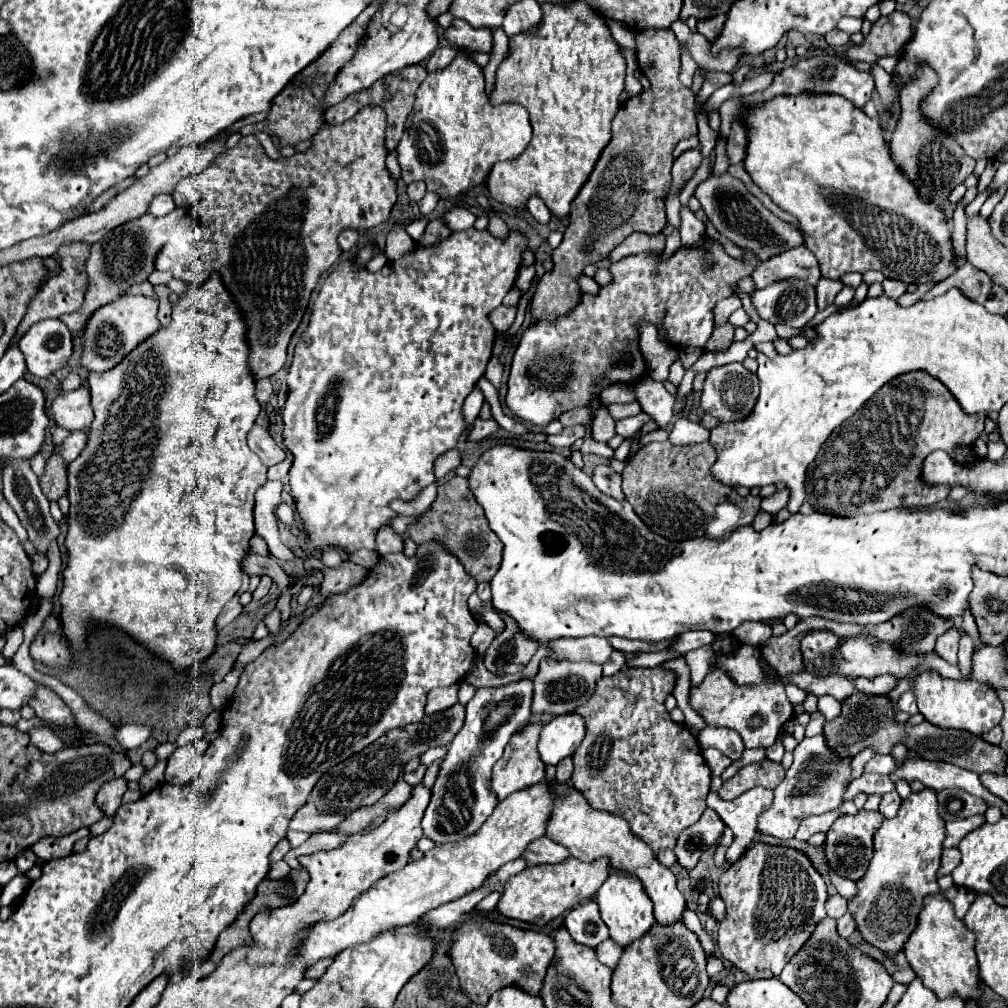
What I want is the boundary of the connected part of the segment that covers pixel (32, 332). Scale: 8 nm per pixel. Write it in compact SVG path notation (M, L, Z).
M40 320L18 340L26 368L38 378L60 370L72 354L72 334L60 320Z

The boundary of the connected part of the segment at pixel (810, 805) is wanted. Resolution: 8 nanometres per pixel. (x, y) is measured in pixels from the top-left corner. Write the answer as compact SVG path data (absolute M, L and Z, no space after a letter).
M824 734L804 738L794 750L794 764L786 772L786 778L774 788L774 804L762 814L758 830L778 838L792 838L802 818L838 808L852 780L852 756L842 758L828 746Z

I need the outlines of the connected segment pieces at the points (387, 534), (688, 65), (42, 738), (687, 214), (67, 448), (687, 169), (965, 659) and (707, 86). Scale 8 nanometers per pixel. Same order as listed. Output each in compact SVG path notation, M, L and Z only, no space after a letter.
M384 526L378 530L376 534L376 552L380 556L384 554L392 554L392 552L402 552L404 548L404 538L400 534L396 534L390 526Z
M684 52L682 54L682 64L680 64L680 82L690 88L692 86L692 76L694 76L696 70L698 70L698 64Z
M38 730L38 732L30 732L30 740L36 748L40 748L42 752L58 752L64 748L62 740L58 740L58 736L50 730Z
M688 206L680 208L680 236L682 244L698 244L704 234L704 224L694 216Z
M72 432L62 444L56 446L56 448L58 448L58 456L60 456L66 464L70 464L70 462L82 452L84 444L86 444L86 434L84 434L84 432Z
M698 148L680 154L674 160L674 168L672 168L672 182L674 182L672 190L676 192L684 182L688 182L700 164L702 164L702 152Z
M962 636L960 638L960 652L958 652L958 668L964 678L972 676L972 654L974 654L974 644L972 644L970 636Z
M707 72L702 87L695 97L695 108L700 108L717 88L732 82L732 80L730 73Z

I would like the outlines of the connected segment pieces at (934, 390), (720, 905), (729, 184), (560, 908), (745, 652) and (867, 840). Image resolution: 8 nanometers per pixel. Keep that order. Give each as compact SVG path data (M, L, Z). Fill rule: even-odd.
M922 370L896 376L822 444L806 474L808 502L816 512L834 516L942 502L950 488L922 486L920 470L924 458L934 450L952 454L956 444L974 444L982 430L984 414L966 414L938 378Z
M714 896L714 898L710 900L708 910L710 910L710 914L712 914L718 922L722 922L722 920L726 918L726 906L724 906L724 900L722 900L720 896Z
M728 172L722 176L710 176L704 180L696 194L698 202L702 204L708 220L714 224L714 228L724 234L728 240L732 240L740 248L750 248L754 254L758 254L762 260L768 260L770 256L776 256L778 252L786 252L790 248L796 248L804 242L802 234L788 222L776 218L758 198L754 198L742 180L730 176Z
M574 856L566 858L562 864L542 864L524 868L520 874L512 876L502 892L498 910L508 918L518 918L530 924L546 924L560 916L564 910L592 898L608 876L608 858L602 856L594 862L578 862Z
M742 646L736 654L718 656L714 666L722 664L730 676L734 676L736 684L758 684L764 680L762 666L758 662L758 650L754 646Z
M860 810L858 814L854 816L840 816L832 828L828 830L826 834L826 842L824 842L824 848L826 848L826 858L828 858L828 864L830 868L842 876L842 878L848 878L848 880L860 880L872 860L872 852L874 852L874 842L872 842L872 836L874 832L882 826L884 822L884 816L878 814L878 812L868 812L868 810Z

